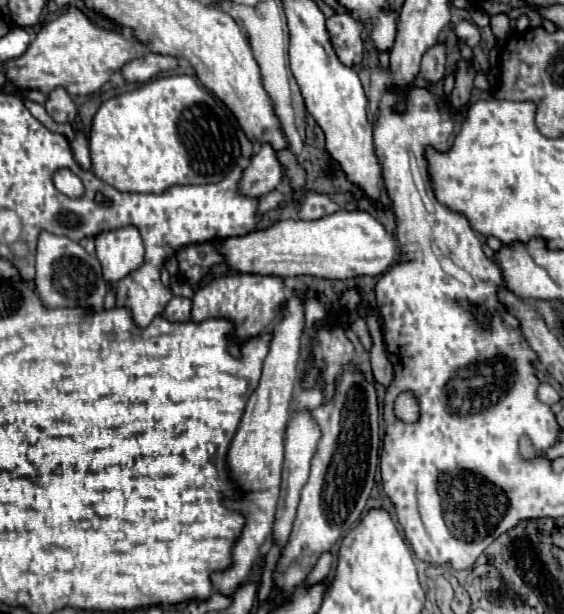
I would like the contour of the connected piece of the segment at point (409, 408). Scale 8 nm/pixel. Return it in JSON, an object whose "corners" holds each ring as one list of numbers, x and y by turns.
{"corners":[[413,392,399,394,393,410,395,410,397,418,403,422,415,422,419,418,419,406,417,406,417,398]]}

